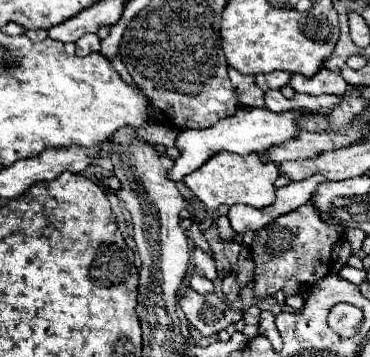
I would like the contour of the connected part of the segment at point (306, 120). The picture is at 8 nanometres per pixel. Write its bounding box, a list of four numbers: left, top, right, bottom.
[167,107,327,181]

